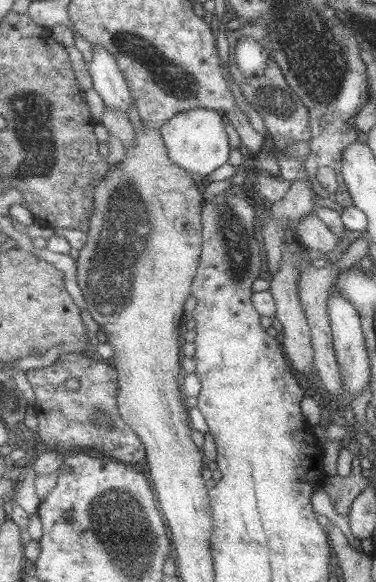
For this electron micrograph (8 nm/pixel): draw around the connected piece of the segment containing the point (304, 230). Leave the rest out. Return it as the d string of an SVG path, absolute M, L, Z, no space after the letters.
M316 212L303 217L292 232L303 246L321 252L332 251L340 241Z

